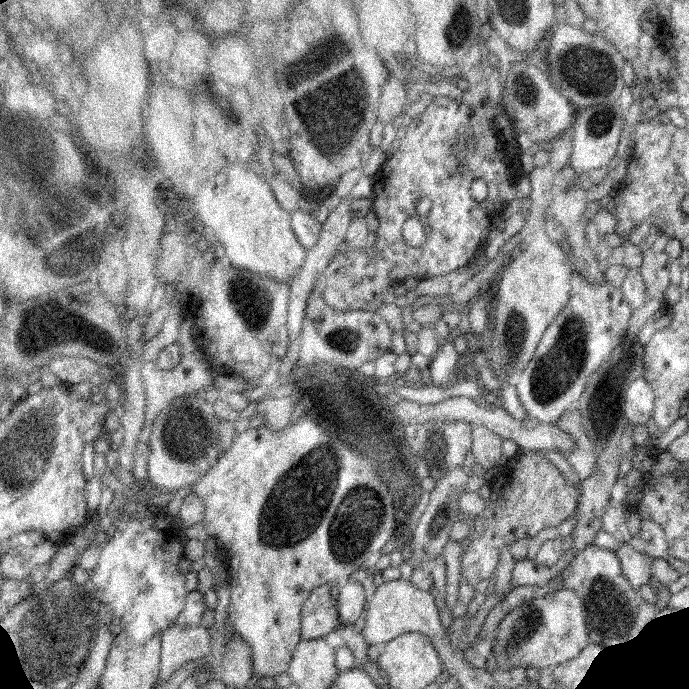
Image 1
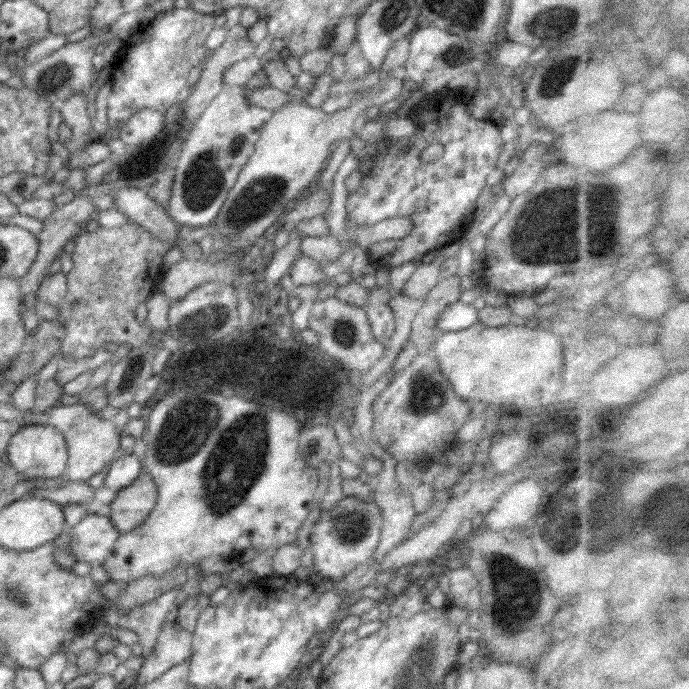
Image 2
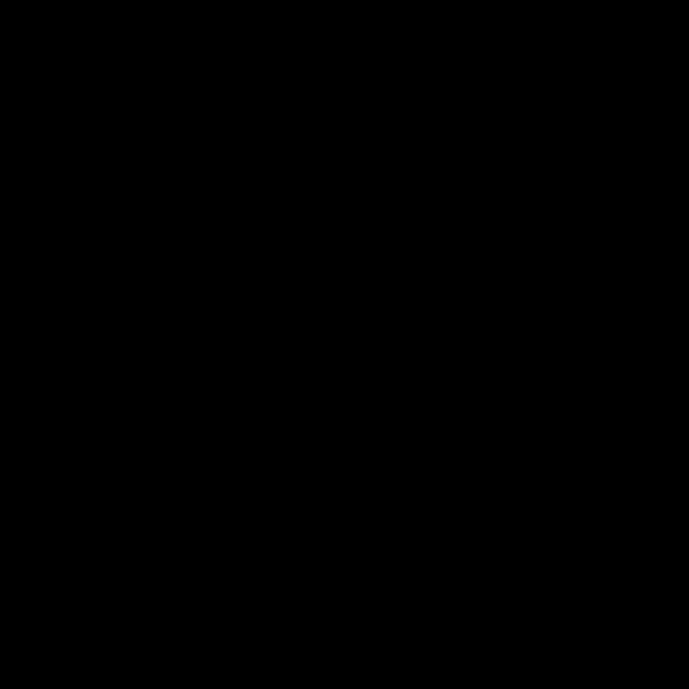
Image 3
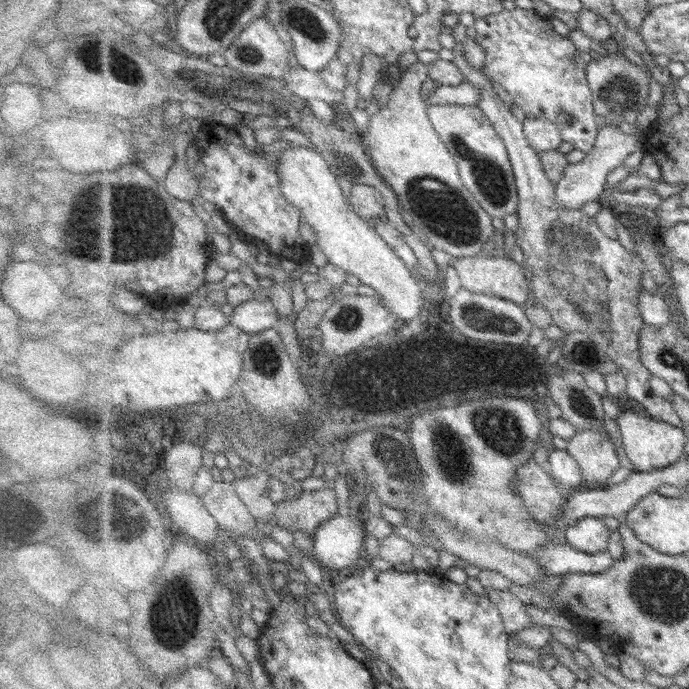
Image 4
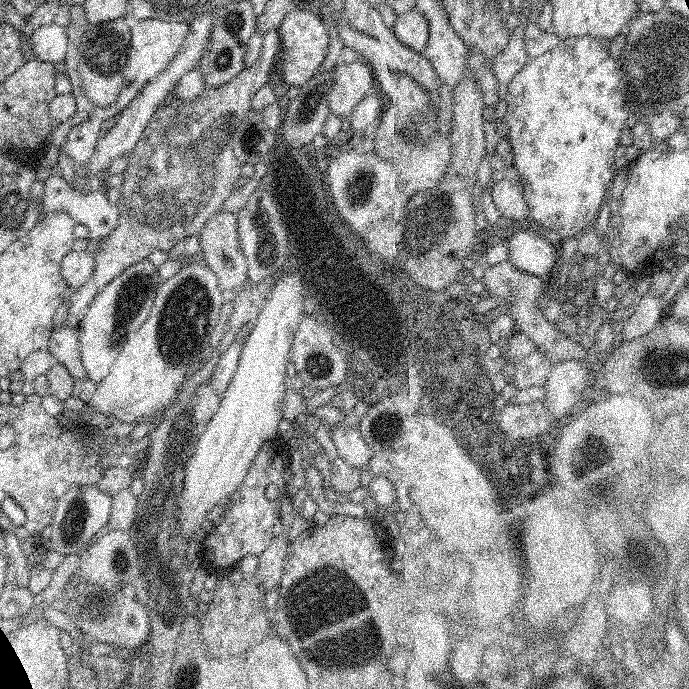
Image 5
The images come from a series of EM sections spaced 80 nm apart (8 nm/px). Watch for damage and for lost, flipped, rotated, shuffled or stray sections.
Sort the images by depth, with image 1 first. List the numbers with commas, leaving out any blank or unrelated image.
1, 2, 4, 5

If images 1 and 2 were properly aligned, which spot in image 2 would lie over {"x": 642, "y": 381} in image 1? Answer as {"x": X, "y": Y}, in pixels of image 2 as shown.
{"x": 156, "y": 111}

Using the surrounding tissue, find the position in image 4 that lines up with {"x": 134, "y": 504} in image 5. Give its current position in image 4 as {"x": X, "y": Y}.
{"x": 304, "y": 91}

